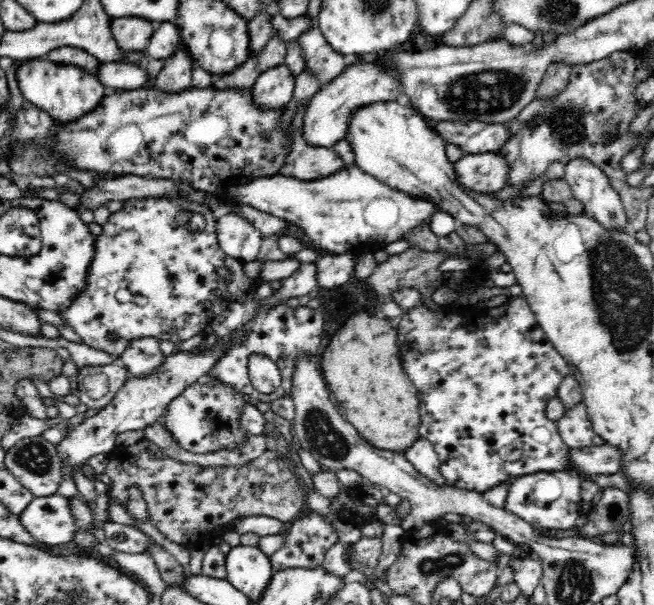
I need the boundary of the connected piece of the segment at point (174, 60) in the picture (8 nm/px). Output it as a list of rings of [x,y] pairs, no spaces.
[[[183,44],[178,52],[169,56],[155,77],[156,89],[178,92],[187,89],[192,84],[192,70],[194,70],[194,59],[188,53]]]

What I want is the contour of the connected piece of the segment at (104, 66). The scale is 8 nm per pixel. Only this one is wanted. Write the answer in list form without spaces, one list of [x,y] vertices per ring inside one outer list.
[[[120,61],[100,62],[96,76],[109,91],[137,89],[150,80],[148,71],[140,65]]]

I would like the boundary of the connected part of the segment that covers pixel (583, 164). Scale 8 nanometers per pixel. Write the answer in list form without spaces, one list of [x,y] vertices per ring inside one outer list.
[[[576,157],[565,164],[563,178],[566,179],[573,195],[584,204],[584,215],[594,217],[606,229],[628,230],[627,216],[618,191],[610,184],[608,175],[584,157]]]

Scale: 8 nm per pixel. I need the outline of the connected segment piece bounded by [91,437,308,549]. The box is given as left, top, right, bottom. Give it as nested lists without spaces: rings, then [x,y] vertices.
[[[144,437],[131,445],[114,446],[107,453],[107,458],[108,464],[105,474],[110,477],[112,484],[109,487],[110,490],[98,495],[98,498],[92,503],[91,517],[95,528],[100,528],[104,522],[111,521],[108,513],[110,500],[116,500],[122,505],[126,504],[130,486],[138,486],[142,491],[149,512],[149,520],[156,526],[156,530],[168,540],[189,549],[198,548],[204,543],[213,543],[212,540],[217,536],[216,531],[234,519],[248,518],[248,516],[269,516],[290,524],[292,520],[300,518],[308,507],[306,504],[307,495],[299,484],[299,476],[288,467],[286,457],[274,449],[266,448],[257,459],[251,460],[241,467],[236,467],[236,465],[202,467],[202,465],[192,463],[182,463],[166,456],[158,445]]]

